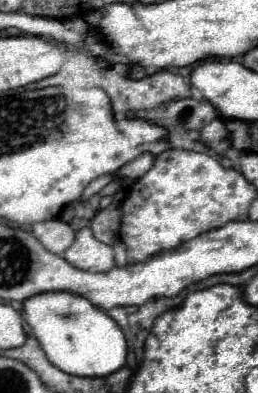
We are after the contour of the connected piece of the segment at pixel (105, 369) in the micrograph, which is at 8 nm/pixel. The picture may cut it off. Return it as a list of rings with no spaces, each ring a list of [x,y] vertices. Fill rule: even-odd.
[[[68,291],[36,293],[22,301],[24,321],[40,341],[52,365],[78,377],[106,377],[126,363],[126,339],[116,321],[86,297]]]

